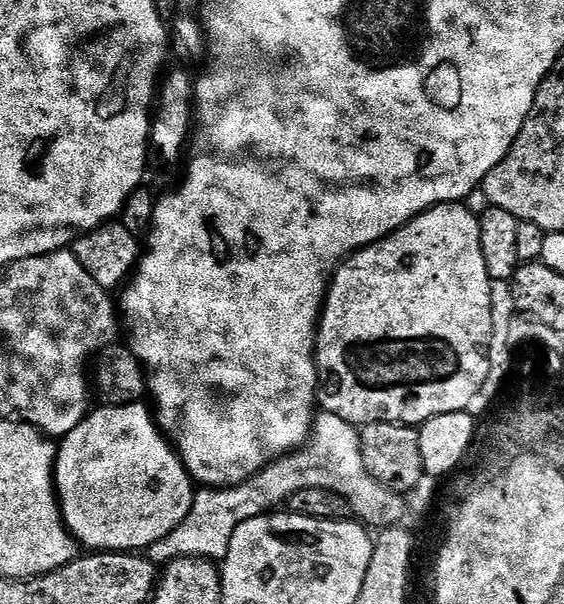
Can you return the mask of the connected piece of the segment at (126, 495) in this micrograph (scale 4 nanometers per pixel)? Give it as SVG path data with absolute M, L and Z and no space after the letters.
M145 402L133 403L132 405L120 405L119 407L107 407L105 405L91 410L86 420L72 433L68 433L57 444L58 457L54 460L54 486L58 493L58 501L62 508L62 519L66 523L66 530L78 540L83 548L94 553L138 553L141 547L150 547L153 543L158 543L161 539L166 539L177 527L181 528L185 524L186 518L190 516L190 510L194 504L196 494L196 484L191 479L188 469L182 463L181 457L175 451L173 443L162 434L162 429L158 425L157 418L152 414L151 408Z

